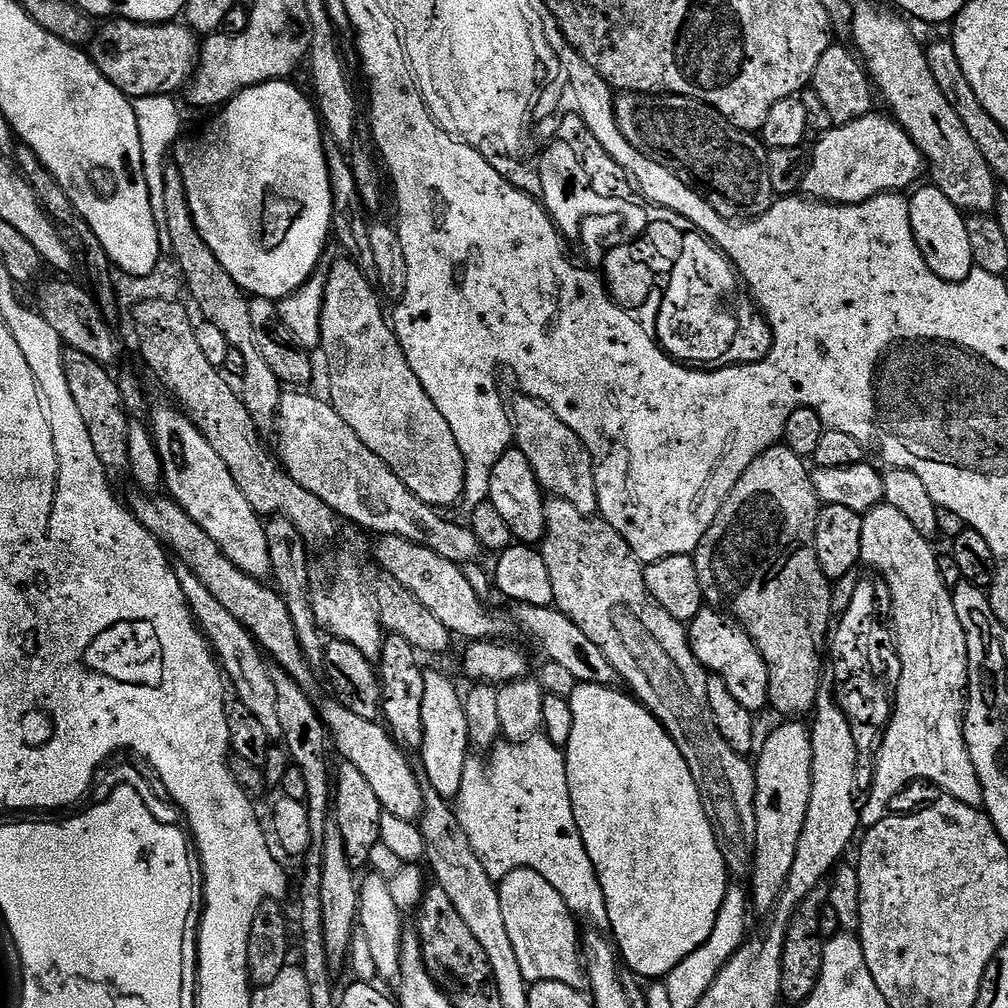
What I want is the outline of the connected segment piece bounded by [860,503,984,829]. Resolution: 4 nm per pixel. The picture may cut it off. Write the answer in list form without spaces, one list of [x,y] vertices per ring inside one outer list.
[[[888,504],[872,508],[864,515],[862,522],[861,561],[873,568],[873,573],[887,580],[892,595],[892,622],[896,638],[896,649],[900,655],[900,679],[894,685],[894,707],[888,729],[878,745],[876,754],[876,773],[872,779],[872,791],[867,793],[865,802],[860,808],[860,822],[865,829],[872,828],[889,815],[892,799],[907,784],[915,780],[929,780],[937,784],[941,793],[954,797],[966,806],[983,809],[984,794],[982,782],[978,782],[978,770],[970,760],[970,750],[964,737],[964,718],[961,703],[968,686],[968,647],[966,630],[954,610],[952,601],[953,589],[942,582],[938,570],[938,552],[931,548],[929,537],[918,534],[914,526],[904,515]]]

